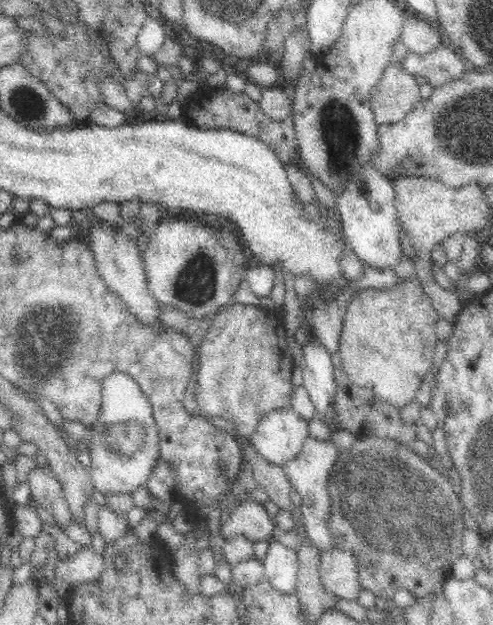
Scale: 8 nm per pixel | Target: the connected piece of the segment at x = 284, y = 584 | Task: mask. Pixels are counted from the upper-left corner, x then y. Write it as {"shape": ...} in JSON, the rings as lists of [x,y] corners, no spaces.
{"shape":[[[270,540],[270,548],[263,562],[264,577],[270,585],[283,594],[294,594],[299,575],[297,551]]]}

